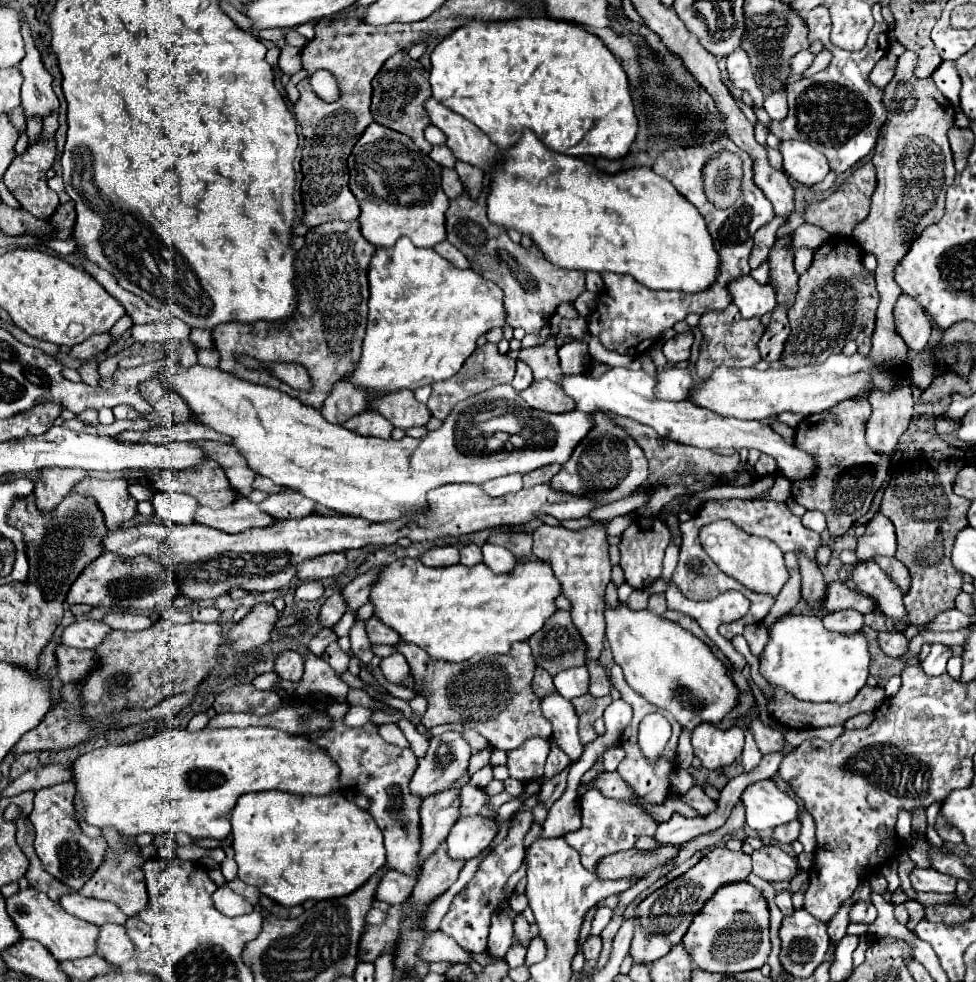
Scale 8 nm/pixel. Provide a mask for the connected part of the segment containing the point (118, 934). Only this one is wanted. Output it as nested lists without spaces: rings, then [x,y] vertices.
[[[103,924],[97,938],[97,954],[113,966],[123,966],[135,958],[135,946],[121,924]]]

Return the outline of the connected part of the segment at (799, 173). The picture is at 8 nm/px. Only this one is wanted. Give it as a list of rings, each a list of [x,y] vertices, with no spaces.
[[[801,140],[781,142],[779,152],[783,156],[785,172],[801,184],[809,184],[809,186],[817,184],[829,172],[827,158],[815,148],[811,148],[811,144],[807,142],[801,142]]]

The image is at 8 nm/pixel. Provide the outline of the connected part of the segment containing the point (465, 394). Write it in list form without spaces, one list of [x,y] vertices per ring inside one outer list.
[[[483,344],[479,346],[463,364],[463,368],[451,376],[451,380],[445,380],[443,384],[433,384],[433,394],[427,402],[431,414],[439,420],[445,420],[449,416],[449,412],[455,408],[457,402],[473,396],[473,394],[479,394],[479,392],[485,392],[497,384],[511,384],[515,376],[515,358],[509,356],[509,354],[499,354],[497,346],[495,344]]]

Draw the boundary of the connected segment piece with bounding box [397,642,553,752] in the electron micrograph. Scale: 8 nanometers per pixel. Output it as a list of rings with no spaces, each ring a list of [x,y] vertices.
[[[515,642],[503,656],[473,656],[465,662],[431,660],[417,644],[399,644],[397,650],[407,658],[415,686],[427,700],[427,710],[421,718],[425,728],[441,724],[461,724],[477,730],[487,738],[491,748],[515,750],[525,740],[539,736],[549,740],[553,730],[547,718],[539,712],[539,698],[531,690],[535,660],[527,642]]]

